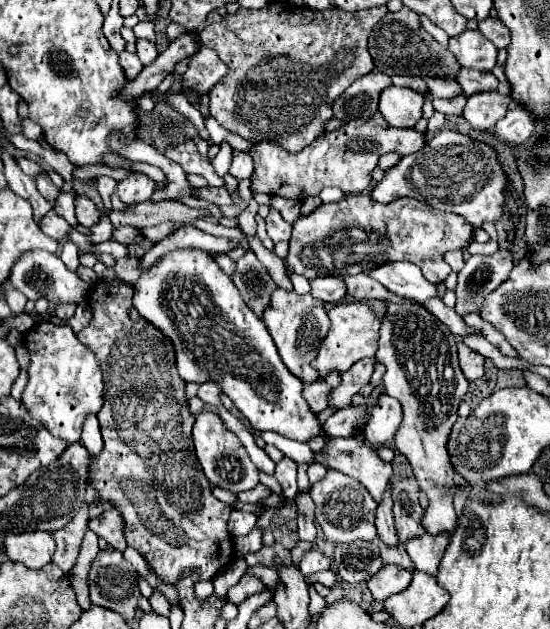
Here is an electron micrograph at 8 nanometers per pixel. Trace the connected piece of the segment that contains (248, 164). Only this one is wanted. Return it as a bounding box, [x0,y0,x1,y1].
[230,153,254,179]

